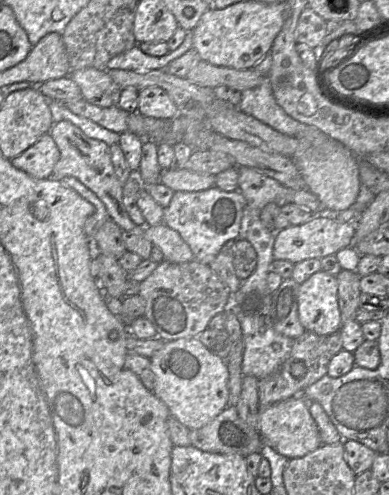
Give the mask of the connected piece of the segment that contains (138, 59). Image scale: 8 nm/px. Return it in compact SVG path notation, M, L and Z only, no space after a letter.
M187 33L183 42L173 51L155 57L143 53L138 45L130 50L120 53L111 58L105 69L121 69L132 71L148 71L154 69L164 69L172 60L182 56L192 48L192 33Z

